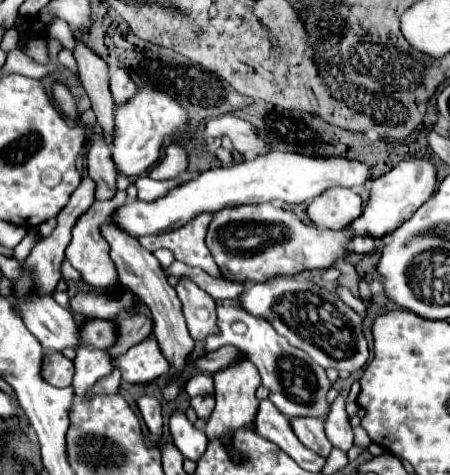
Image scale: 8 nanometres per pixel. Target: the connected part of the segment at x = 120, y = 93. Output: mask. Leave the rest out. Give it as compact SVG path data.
M118 70L118 72L110 74L110 92L112 92L112 98L114 98L114 106L122 106L130 98L134 98L138 88L130 80L130 76L126 76L126 72Z

